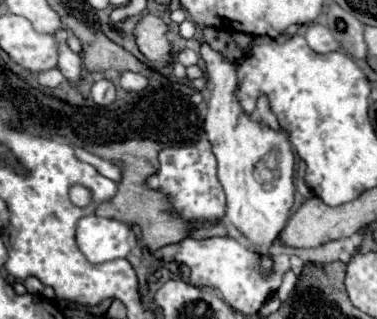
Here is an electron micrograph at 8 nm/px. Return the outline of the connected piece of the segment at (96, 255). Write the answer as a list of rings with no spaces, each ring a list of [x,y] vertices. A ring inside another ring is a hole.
[[[93,214],[77,222],[77,246],[93,264],[125,258],[131,250],[129,236],[129,226],[119,220]]]

